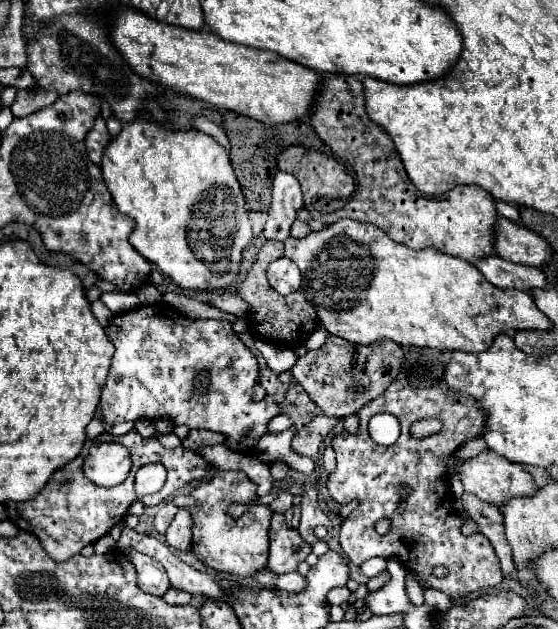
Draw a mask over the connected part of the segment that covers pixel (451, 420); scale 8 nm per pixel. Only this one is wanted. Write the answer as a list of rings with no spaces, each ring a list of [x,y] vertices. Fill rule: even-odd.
[[[395,379],[381,397],[361,407],[357,411],[357,417],[359,417],[359,431],[357,433],[341,431],[331,443],[331,447],[337,453],[337,469],[335,473],[329,475],[327,481],[327,489],[337,503],[347,505],[351,497],[357,499],[359,505],[363,507],[351,511],[351,515],[343,521],[341,547],[345,555],[355,565],[361,565],[371,557],[383,557],[383,559],[395,557],[405,565],[407,571],[417,575],[423,589],[443,591],[453,601],[463,599],[479,589],[499,585],[503,575],[499,569],[497,555],[487,537],[465,537],[461,533],[463,517],[455,513],[451,483],[445,475],[445,461],[449,459],[449,455],[455,449],[459,449],[459,445],[475,437],[481,437],[487,431],[485,411],[481,409],[481,405],[473,401],[471,395],[449,391],[449,385],[445,381],[439,381],[433,387],[413,387],[407,379]],[[375,413],[391,413],[399,419],[401,435],[397,443],[385,447],[371,439],[367,423]],[[425,417],[441,419],[443,429],[433,437],[421,441],[413,439],[409,435],[411,423]],[[401,483],[413,489],[413,493],[405,499],[405,507],[415,505],[415,509],[397,511],[401,503],[397,489]],[[381,517],[393,519],[393,527],[387,535],[379,535],[375,531],[375,523]],[[437,565],[443,565],[449,571],[449,575],[437,579],[433,575],[433,567]]]

